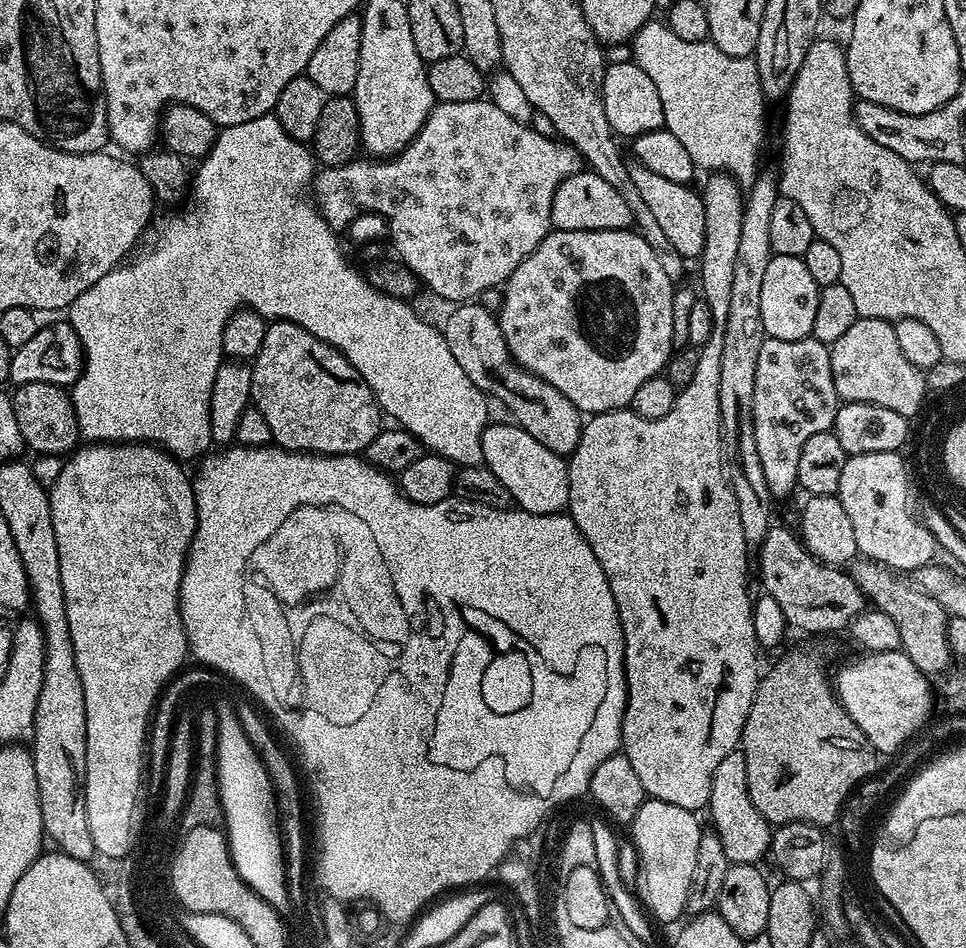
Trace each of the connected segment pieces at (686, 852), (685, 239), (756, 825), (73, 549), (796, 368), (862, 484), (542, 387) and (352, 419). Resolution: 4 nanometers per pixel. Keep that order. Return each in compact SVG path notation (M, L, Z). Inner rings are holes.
M651 798L645 799L638 814L632 819L630 839L636 847L636 857L640 860L634 888L637 888L635 891L639 903L653 921L661 920L668 924L685 915L686 894L690 894L690 878L694 875L698 838L702 831L702 825L696 819L697 813L682 810L682 806Z
M639 162L633 163L629 172L638 194L658 221L662 234L666 234L668 248L683 256L688 262L699 258L706 242L706 206L703 195L697 189L695 192L695 187L670 182L670 178L662 178L659 174L654 174L654 170L646 170L646 166Z
M737 750L726 754L718 770L714 770L714 782L710 782L710 798L707 815L712 815L711 827L722 838L722 850L726 850L729 864L755 864L769 855L772 846L773 829L766 818L754 810L754 802L750 802L750 794L746 786L746 758Z
M95 442L85 443L83 446L77 447L61 463L60 473L58 478L48 488L48 501L50 502L50 518L54 518L54 538L58 541L58 562L62 570L62 594L66 602L66 622L70 626L70 642L74 650L74 662L78 662L78 678L82 678L82 694L86 698L86 782L84 783L84 793L86 794L86 818L90 821L90 835L94 837L94 850L96 856L105 856L106 858L114 858L118 861L123 861L120 852L124 852L128 842L128 825L129 816L131 815L132 800L142 791L140 779L144 776L144 739L148 736L148 719L152 716L152 707L156 704L156 699L160 696L160 691L164 688L164 683L171 681L185 667L184 659L189 659L188 639L184 633L182 626L182 618L180 617L180 583L182 582L182 574L184 573L184 563L188 561L188 547L192 545L192 539L196 533L196 499L194 498L194 490L192 489L192 480L190 476L184 473L185 465L177 460L171 452L165 452L163 448L155 444L146 444L143 442L125 442L123 444L98 444Z
M773 336L765 338L762 350L758 350L758 367L754 373L754 404L752 425L754 426L754 446L758 446L758 462L762 462L762 474L766 474L766 486L774 498L788 496L797 491L798 457L802 446L814 434L831 432L836 411L841 399L834 390L834 374L830 370L829 345L811 338L786 342Z
M900 452L848 456L836 495L854 529L857 553L901 574L914 574L937 559L938 545L908 505L908 468L902 457Z
M460 302L442 324L446 338L446 346L450 346L450 354L454 354L458 366L466 373L466 378L474 382L489 397L497 396L500 400L508 400L508 408L512 411L511 419L519 424L526 434L538 438L546 450L554 450L554 454L565 458L571 456L578 446L578 438L584 429L581 412L574 402L562 394L554 386L550 386L542 378L530 374L510 354L506 346L506 338L500 329L497 313L483 308L480 302Z
M292 320L268 324L262 350L250 364L252 370L251 403L266 418L273 441L287 452L310 452L318 456L354 456L363 453L382 430L382 413L376 396L334 346L322 342Z

